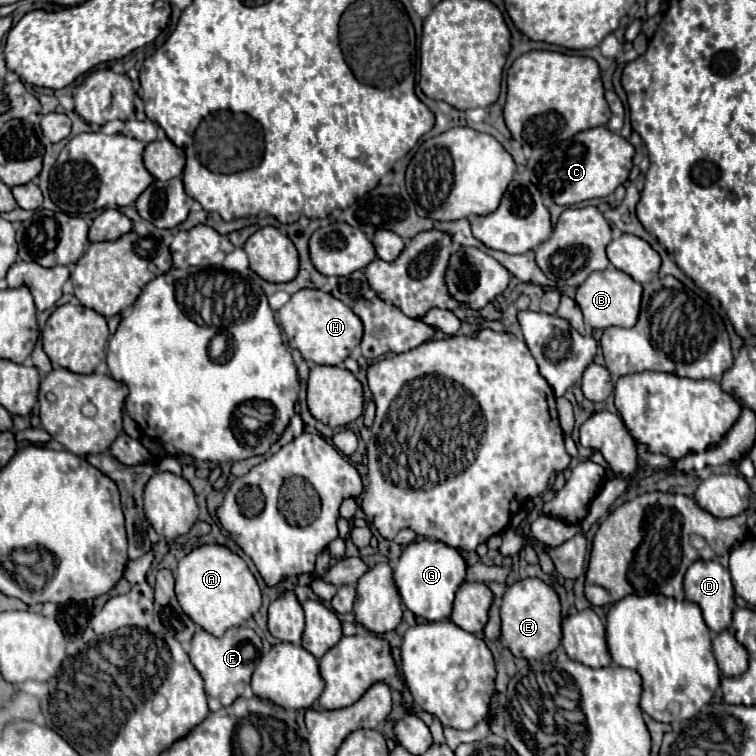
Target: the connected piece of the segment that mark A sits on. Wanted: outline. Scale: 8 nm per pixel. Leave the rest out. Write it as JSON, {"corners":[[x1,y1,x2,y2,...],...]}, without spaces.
{"corners":[[205,544,179,560,175,570,175,594,189,618,213,636,249,620,261,606,259,584,241,556,221,544]]}

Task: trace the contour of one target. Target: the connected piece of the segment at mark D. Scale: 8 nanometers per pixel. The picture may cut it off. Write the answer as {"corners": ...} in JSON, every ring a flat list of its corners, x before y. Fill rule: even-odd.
{"corners":[[697,560,687,568,683,588,685,588,685,598,701,608,705,624,713,632,721,632,729,628,731,614,735,610,735,592,733,592,733,584,731,584,731,576,727,568,723,568,715,560]]}

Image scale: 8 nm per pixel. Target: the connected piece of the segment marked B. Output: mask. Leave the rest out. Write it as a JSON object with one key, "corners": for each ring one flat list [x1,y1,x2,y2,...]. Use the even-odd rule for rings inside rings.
{"corners":[[609,266,601,272,593,272,579,288,575,302,579,304,585,326,591,328,609,328,609,326,623,326,629,328,637,322,639,314,639,304,641,304,641,284,629,278,629,274,617,270,615,266]]}

